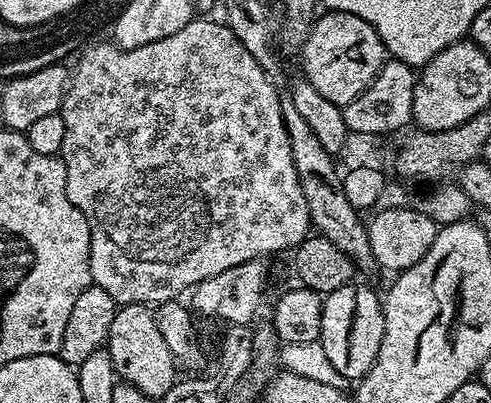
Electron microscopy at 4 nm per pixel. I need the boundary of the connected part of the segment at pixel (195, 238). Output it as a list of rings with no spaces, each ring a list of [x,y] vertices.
[[[214,19],[189,21],[176,31],[176,35],[168,35],[156,43],[144,43],[144,47],[120,49],[109,43],[106,47],[94,49],[89,53],[90,58],[80,59],[73,66],[66,98],[62,100],[60,112],[64,119],[64,143],[60,156],[66,168],[68,199],[72,199],[88,219],[93,284],[104,287],[119,306],[150,305],[181,298],[204,279],[212,279],[212,275],[228,271],[228,267],[248,263],[257,257],[265,258],[266,253],[274,253],[277,249],[293,250],[306,240],[312,229],[308,203],[296,175],[292,147],[280,111],[279,86],[273,85],[268,75],[264,75],[260,63],[248,55],[248,47],[236,39],[229,24],[222,22],[221,25],[210,20]]]

